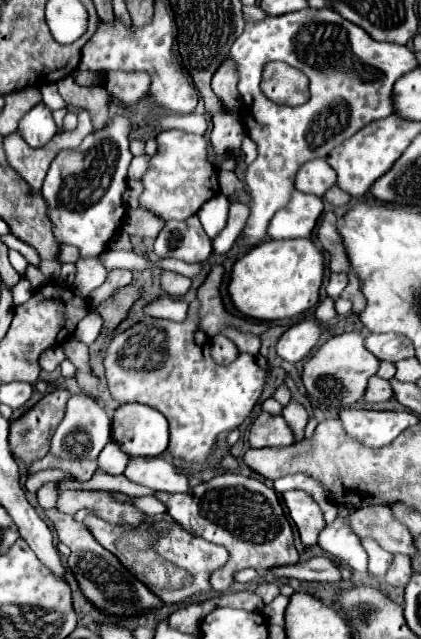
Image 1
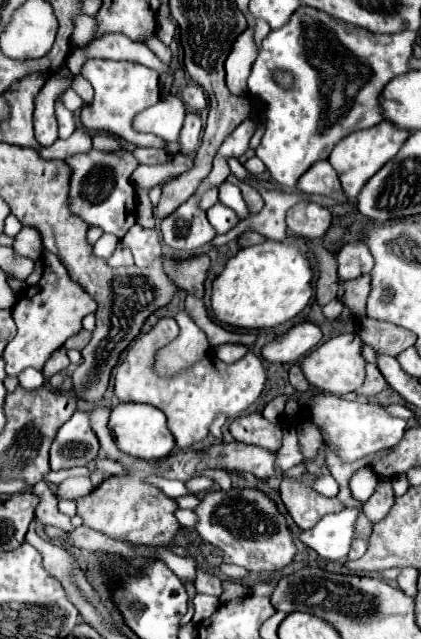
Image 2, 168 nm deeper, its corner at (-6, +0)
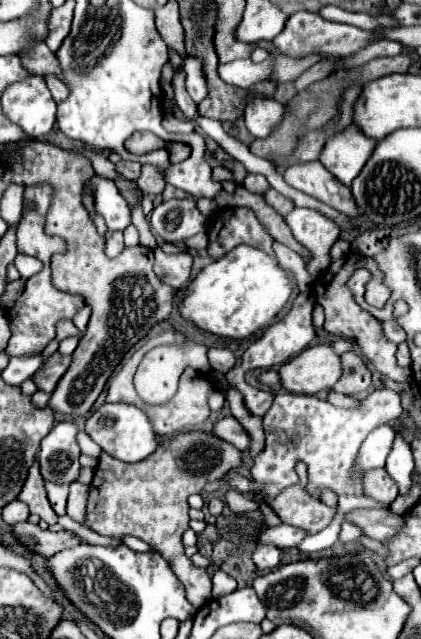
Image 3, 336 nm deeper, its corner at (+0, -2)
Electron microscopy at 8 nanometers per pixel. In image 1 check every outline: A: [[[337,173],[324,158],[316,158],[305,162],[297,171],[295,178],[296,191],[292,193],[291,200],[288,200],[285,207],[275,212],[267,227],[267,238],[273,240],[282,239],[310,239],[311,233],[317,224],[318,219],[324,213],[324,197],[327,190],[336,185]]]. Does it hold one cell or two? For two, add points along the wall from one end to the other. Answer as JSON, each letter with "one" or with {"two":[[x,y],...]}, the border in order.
{"A":{"two":[[296,191],[317,195],[323,199]]}}

